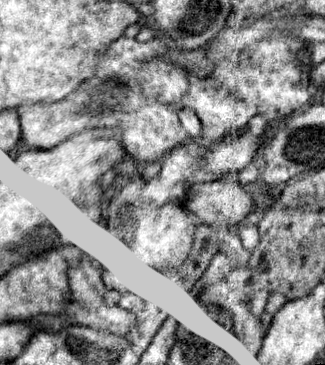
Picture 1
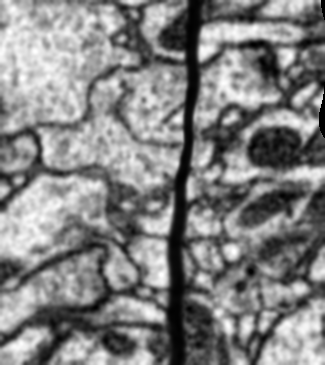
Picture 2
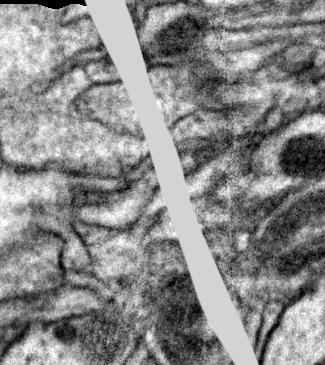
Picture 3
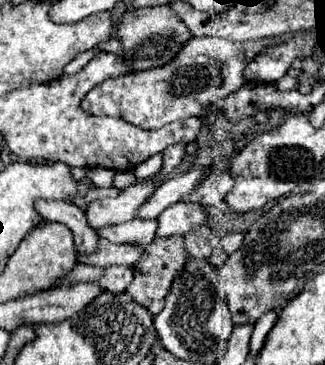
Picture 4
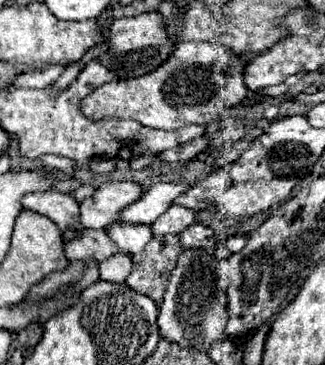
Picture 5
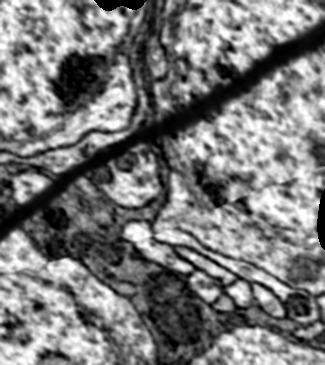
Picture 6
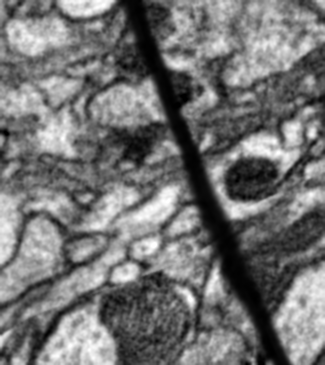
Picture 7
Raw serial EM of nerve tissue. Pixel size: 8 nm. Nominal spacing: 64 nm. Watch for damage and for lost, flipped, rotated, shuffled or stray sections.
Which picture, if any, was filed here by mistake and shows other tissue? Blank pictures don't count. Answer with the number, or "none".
6

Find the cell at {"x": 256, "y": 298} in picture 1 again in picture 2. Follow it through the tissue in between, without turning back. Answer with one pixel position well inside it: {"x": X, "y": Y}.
{"x": 247, "y": 323}

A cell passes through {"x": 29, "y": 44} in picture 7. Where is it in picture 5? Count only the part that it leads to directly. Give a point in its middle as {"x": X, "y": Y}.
{"x": 33, "y": 36}

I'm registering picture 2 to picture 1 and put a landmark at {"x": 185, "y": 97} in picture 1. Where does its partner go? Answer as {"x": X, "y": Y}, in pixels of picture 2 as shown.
{"x": 170, "y": 109}

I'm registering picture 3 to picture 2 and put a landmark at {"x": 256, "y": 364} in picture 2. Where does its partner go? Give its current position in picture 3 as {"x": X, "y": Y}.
{"x": 264, "y": 354}

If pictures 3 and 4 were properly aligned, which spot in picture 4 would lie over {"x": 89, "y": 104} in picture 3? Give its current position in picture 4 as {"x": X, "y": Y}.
{"x": 102, "y": 99}

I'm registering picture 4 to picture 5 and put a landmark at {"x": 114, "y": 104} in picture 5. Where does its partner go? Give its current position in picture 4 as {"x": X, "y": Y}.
{"x": 110, "y": 105}

